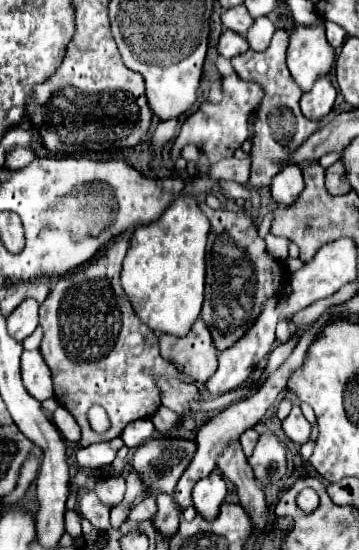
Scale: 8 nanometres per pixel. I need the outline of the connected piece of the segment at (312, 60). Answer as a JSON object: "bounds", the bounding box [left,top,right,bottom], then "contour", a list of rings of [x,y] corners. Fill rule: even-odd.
{"bounds":[288,24,336,92],"contour":[[[324,24],[296,26],[290,34],[288,46],[288,68],[294,82],[308,92],[316,78],[326,76],[334,66],[336,54],[324,34]]]}

